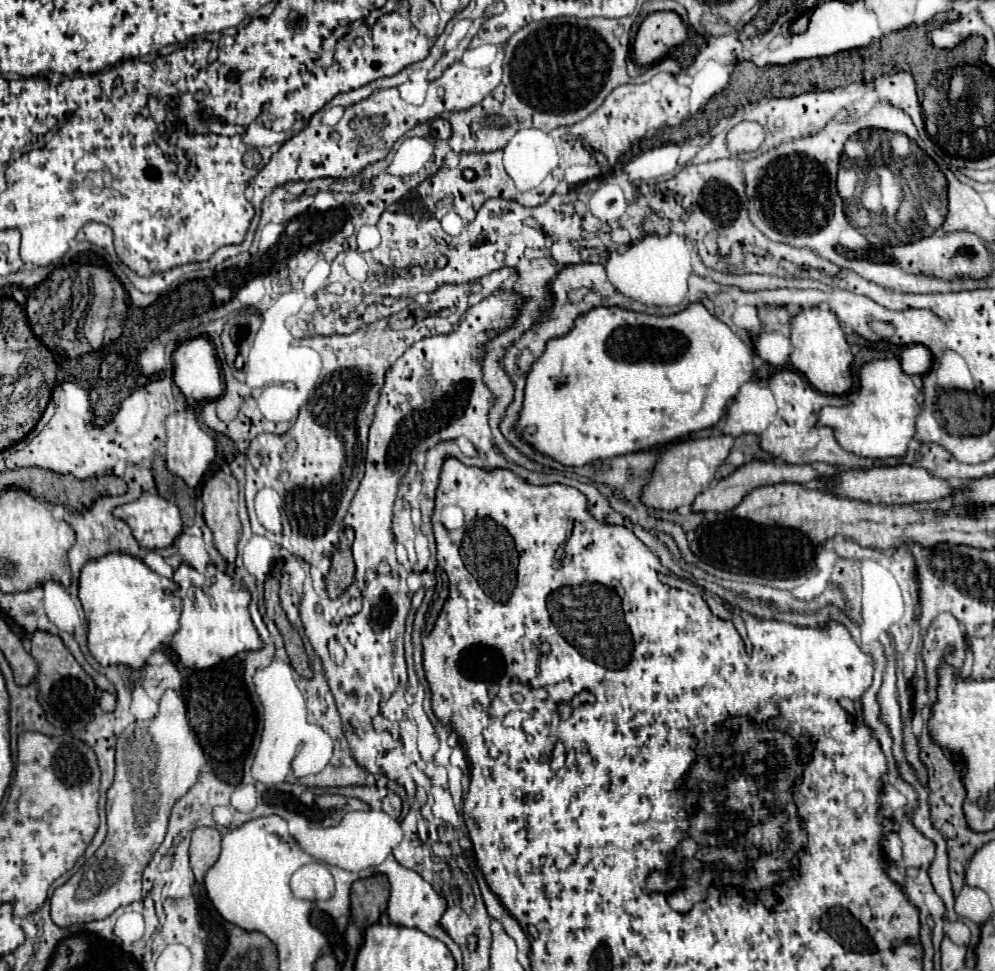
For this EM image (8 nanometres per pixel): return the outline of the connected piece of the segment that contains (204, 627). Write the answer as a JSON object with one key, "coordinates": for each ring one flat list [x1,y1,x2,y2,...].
{"coordinates":[[180,564,180,568,174,572,174,582,180,586,178,594,184,608,180,616,180,628,172,638,172,648,184,666,204,670,226,658,232,658,238,652,262,648,260,636,248,614,250,594,246,588,236,590,226,572,212,564,206,568,206,572,196,572,194,568]]}

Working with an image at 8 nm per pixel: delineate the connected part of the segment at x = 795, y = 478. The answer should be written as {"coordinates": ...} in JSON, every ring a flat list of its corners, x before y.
{"coordinates":[[752,460,744,466,740,466,732,476,722,478,716,486,708,488,706,492,702,492,702,496,698,496,698,500,692,504,694,512,728,512,732,508,736,508,742,498,746,494,750,494,752,490,760,488,760,486,768,486,768,484,782,484,782,482,798,482,798,484,808,484,808,482,816,482,816,480,828,480,824,474,816,472,812,466,790,466,790,464,778,464,778,462,762,462,762,460]]}

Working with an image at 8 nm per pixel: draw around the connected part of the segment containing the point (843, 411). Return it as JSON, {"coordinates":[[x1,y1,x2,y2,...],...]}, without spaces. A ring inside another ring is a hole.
{"coordinates":[[898,358,872,360,860,370,858,400,842,408,822,408,822,424,830,424,838,432,838,444,862,458,904,458,908,442,916,432,916,418,922,406,918,404,918,388,912,378,902,372]]}

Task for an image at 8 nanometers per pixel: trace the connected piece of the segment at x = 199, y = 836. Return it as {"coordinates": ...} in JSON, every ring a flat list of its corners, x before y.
{"coordinates":[[196,828,194,830,192,844,190,844,190,866,192,866,194,874,198,876,198,880,200,880,200,876,204,876,208,872,210,866,216,864,216,860,220,856,220,840,222,840,222,836,216,828]]}

